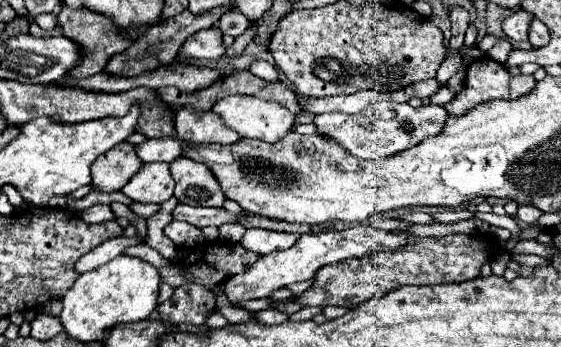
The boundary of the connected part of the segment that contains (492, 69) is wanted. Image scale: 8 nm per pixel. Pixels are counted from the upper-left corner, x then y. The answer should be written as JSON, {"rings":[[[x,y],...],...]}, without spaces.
{"rings":[[[482,56],[482,58],[474,60],[468,66],[464,88],[462,88],[462,92],[458,92],[454,96],[452,102],[446,104],[446,112],[452,114],[452,116],[462,116],[468,110],[472,110],[476,104],[486,102],[486,100],[496,100],[496,98],[500,98],[500,100],[514,100],[514,98],[520,98],[522,94],[530,92],[534,88],[534,84],[536,84],[536,80],[532,76],[524,76],[524,74],[510,76],[508,70],[500,62],[496,62],[496,60],[488,58],[488,56]]]}

